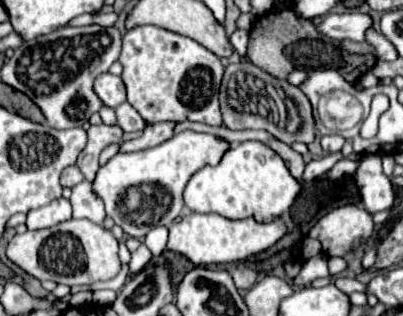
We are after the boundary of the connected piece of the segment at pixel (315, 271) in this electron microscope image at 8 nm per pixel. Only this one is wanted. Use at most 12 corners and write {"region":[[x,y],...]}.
{"region":[[320,253],[305,261],[292,281],[301,287],[329,275],[327,257]]}

